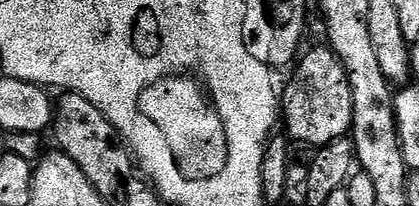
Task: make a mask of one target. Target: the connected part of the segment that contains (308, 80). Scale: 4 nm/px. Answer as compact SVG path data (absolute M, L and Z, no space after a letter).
M328 47L313 49L305 58L303 57L296 62L297 70L294 71L293 78L286 83L285 89L283 85L279 93L279 113L283 118L283 125L285 121L284 132L296 144L298 141L301 145L313 145L312 147L326 145L340 137L349 137L353 128L353 100L351 99L351 83L347 79L347 71L343 63Z

